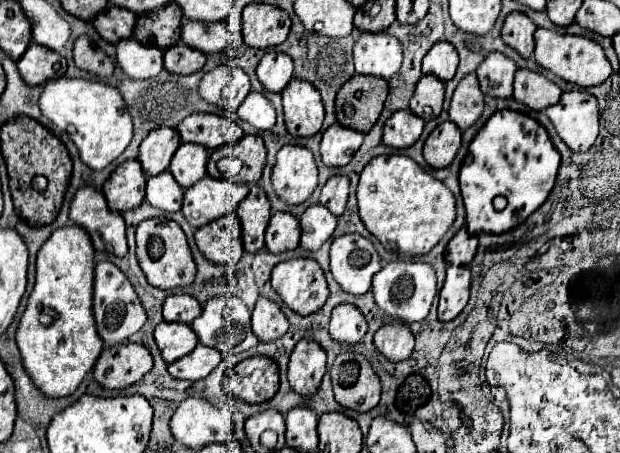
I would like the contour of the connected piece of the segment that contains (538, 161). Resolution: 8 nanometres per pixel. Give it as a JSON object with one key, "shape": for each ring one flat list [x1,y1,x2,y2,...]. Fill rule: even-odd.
{"shape":[[497,111,471,141,469,155,459,171,461,197,467,213,467,231,471,235,501,235,515,227,513,211,519,213,517,223,523,223,549,197,557,169,559,153,549,141,543,125,517,111],[495,195,503,195,507,199,507,207,499,213,491,205]]}

